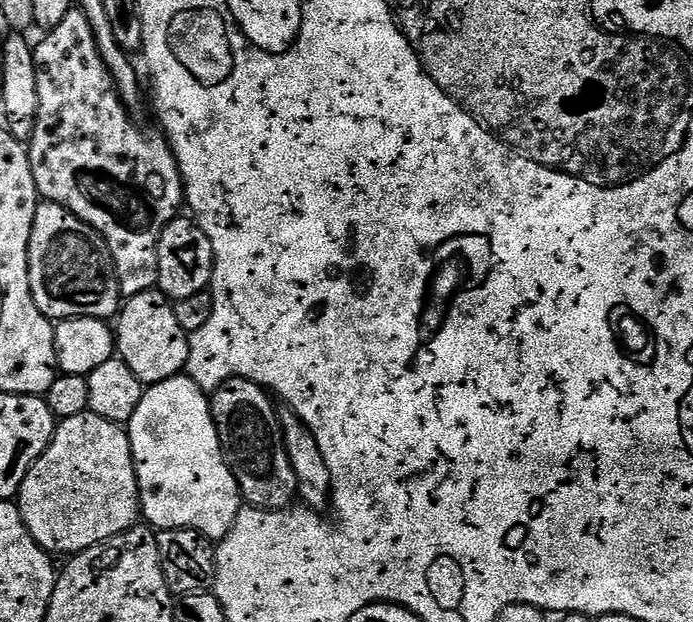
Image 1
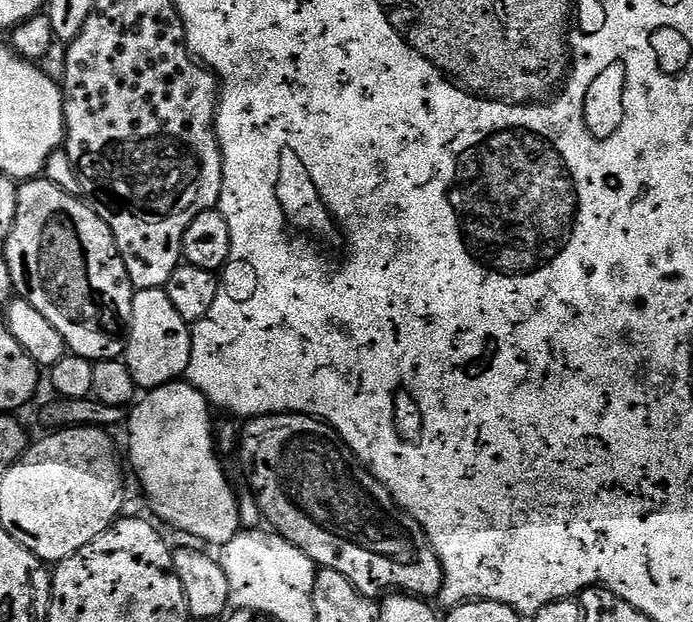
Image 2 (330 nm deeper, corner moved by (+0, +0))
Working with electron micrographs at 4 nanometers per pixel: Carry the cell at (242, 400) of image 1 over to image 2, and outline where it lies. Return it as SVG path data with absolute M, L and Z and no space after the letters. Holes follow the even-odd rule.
M273 414L271 416L254 416L247 421L248 424L240 432L240 468L244 471L244 476L248 479L248 484L252 487L252 492L256 495L256 504L260 507L262 515L268 519L267 527L280 537L285 545L293 544L295 551L302 556L308 556L320 568L329 568L342 578L350 581L360 593L369 598L379 597L381 594L391 590L396 594L407 594L421 598L436 598L440 595L440 585L444 582L444 574L440 570L440 560L436 556L436 551L432 548L431 542L426 538L422 526L413 516L405 514L396 505L395 498L386 490L386 486L378 483L372 473L365 465L361 464L355 456L349 452L343 440L337 437L334 429L325 424L323 420L318 420L314 416L302 416L299 414Z

